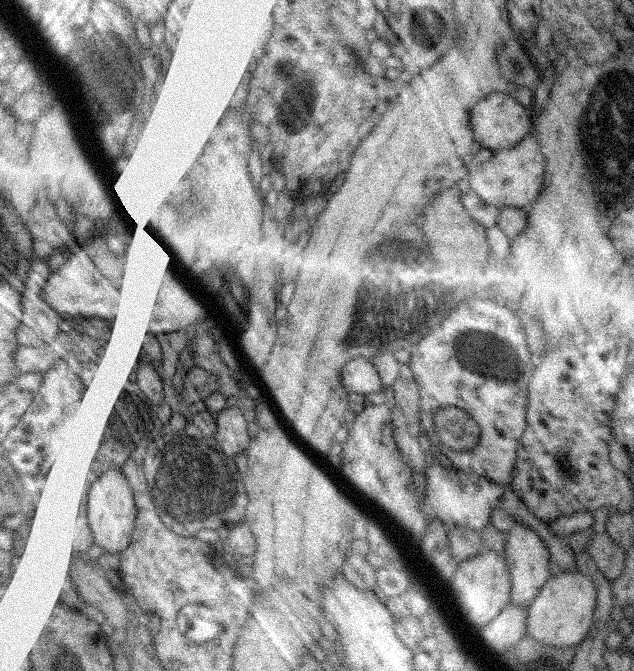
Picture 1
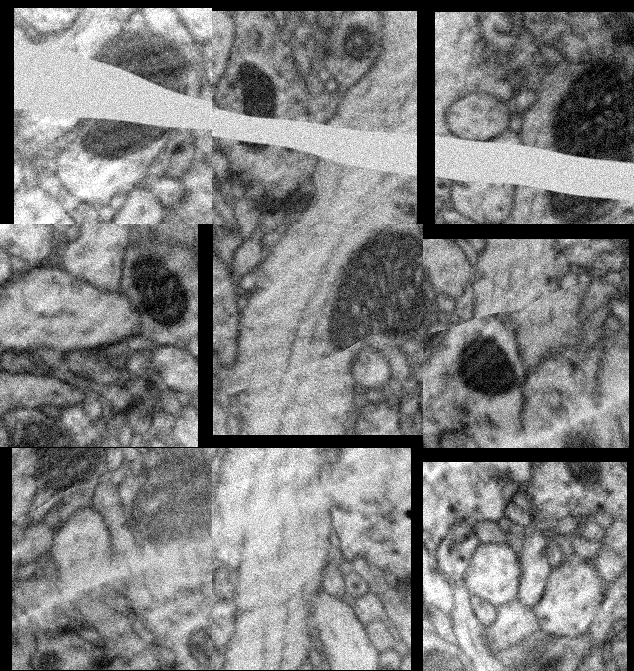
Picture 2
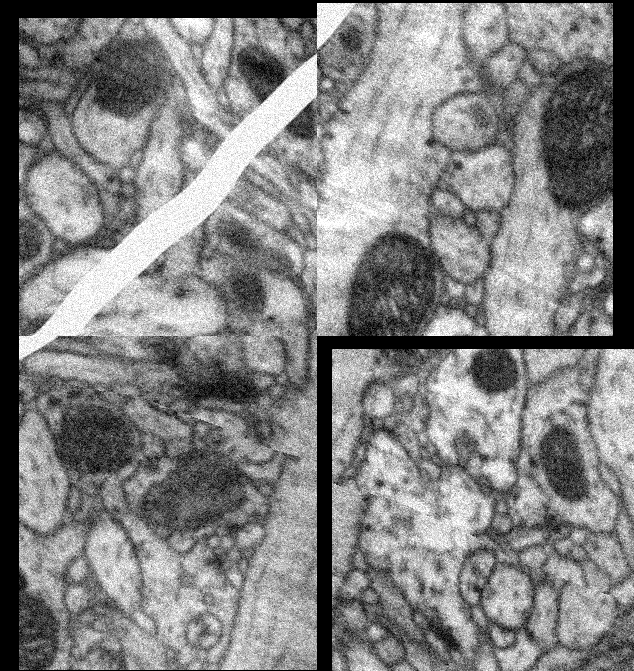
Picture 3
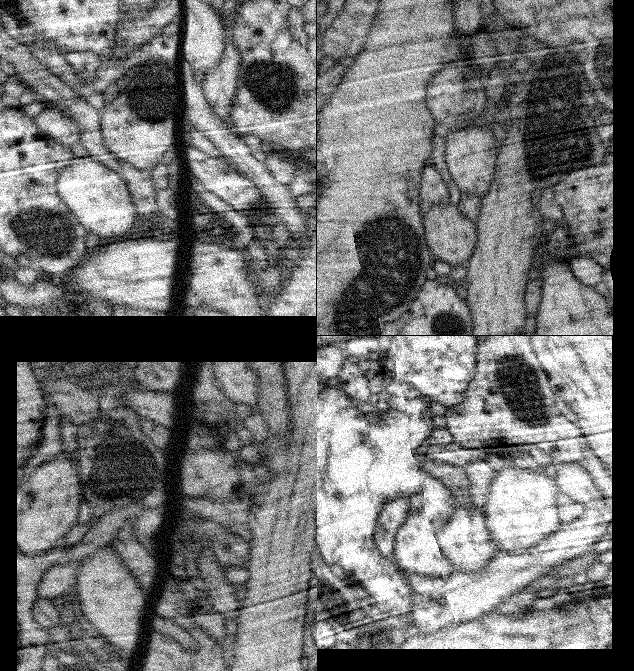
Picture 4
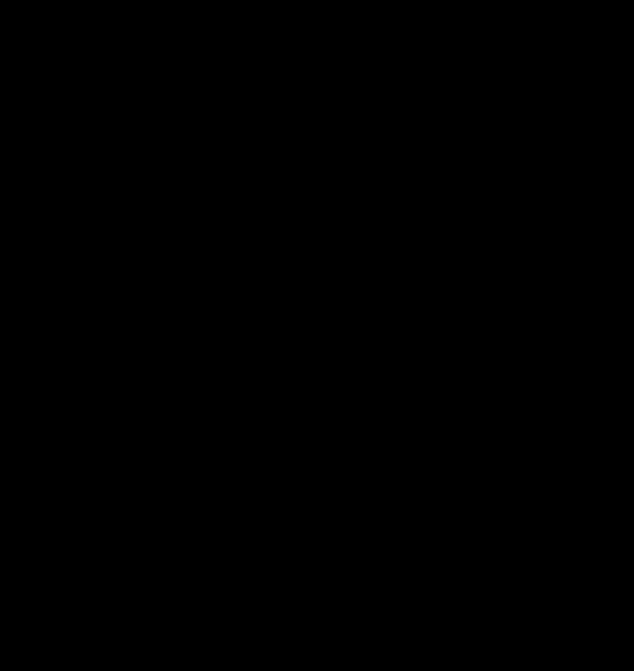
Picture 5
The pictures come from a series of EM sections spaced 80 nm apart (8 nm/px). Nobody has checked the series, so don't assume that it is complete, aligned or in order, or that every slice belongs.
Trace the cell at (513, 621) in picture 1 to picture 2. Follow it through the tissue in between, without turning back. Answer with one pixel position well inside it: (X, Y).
(514, 623)

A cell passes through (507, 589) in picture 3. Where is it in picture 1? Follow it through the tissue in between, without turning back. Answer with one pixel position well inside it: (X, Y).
(478, 591)

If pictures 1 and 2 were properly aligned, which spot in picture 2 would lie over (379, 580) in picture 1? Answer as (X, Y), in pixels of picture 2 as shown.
(349, 581)

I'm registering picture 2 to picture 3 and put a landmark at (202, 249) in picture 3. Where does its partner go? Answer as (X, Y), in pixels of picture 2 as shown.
(121, 251)

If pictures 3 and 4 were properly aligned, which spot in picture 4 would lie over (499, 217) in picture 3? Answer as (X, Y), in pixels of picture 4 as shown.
(483, 194)

